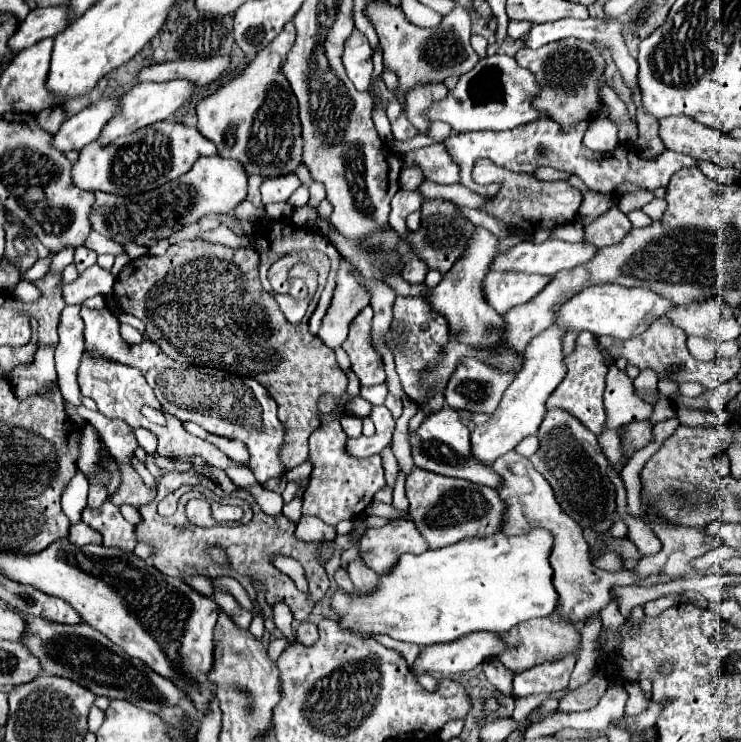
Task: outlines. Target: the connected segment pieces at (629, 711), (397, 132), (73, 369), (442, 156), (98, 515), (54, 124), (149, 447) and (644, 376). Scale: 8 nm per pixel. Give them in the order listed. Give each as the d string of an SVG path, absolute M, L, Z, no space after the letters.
M626 682L627 692L629 694L629 700L627 700L627 706L625 706L625 714L627 716L635 716L635 714L641 714L643 710L647 710L647 704L649 700L645 700L641 688L637 682Z
M399 98L399 102L402 106L402 113L399 118L391 123L392 134L395 139L401 141L411 139L418 134L418 130L409 122L406 117L406 100L405 98Z
M65 306L59 318L59 346L55 350L59 390L65 400L75 406L81 404L81 392L77 386L77 366L83 356L83 320L79 316L81 306Z
M433 144L421 150L415 150L407 154L407 158L403 158L399 164L405 166L411 162L419 164L427 180L433 180L437 184L457 184L459 182L459 168L451 160L443 144Z
M105 500L99 508L85 508L81 520L101 534L103 546L123 548L129 552L133 552L133 548L137 546L135 526L131 526L121 516L119 506L115 506L109 500Z
M59 106L47 108L47 110L39 112L39 124L41 124L41 128L47 130L47 132L51 132L51 134L55 134L59 130L59 126L63 124L63 120L65 120L65 112Z
M135 428L133 430L139 446L147 452L147 454L155 454L155 448L157 448L157 438L153 438L153 434L149 430L143 430L143 428Z
M643 370L643 372L639 372L639 376L633 380L635 388L637 388L647 400L651 400L651 402L653 402L653 394L655 394L655 390L657 390L657 382L659 382L659 378L657 378L657 374L655 374L653 370Z

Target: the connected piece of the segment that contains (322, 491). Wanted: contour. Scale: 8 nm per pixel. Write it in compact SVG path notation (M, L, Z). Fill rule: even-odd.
M331 420L327 424L321 424L308 439L309 450L308 459L313 462L313 472L311 472L311 484L306 489L303 496L302 514L306 516L317 516L323 522L337 526L341 520L351 520L357 518L373 500L375 492L381 490L385 486L385 478L383 478L383 464L381 464L381 456L371 456L371 458L353 458L351 454L347 454L347 434L343 432L339 420Z

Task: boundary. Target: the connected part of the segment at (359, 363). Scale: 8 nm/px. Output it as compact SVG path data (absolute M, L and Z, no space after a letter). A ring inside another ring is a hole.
M367 306L353 320L347 340L343 342L343 350L351 360L351 370L357 374L362 386L373 386L385 382L385 370L379 354L371 348L371 318L373 310Z

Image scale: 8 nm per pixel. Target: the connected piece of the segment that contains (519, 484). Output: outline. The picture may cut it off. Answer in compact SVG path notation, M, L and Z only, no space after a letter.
M509 452L501 458L497 458L492 465L495 474L501 476L503 484L497 488L501 500L505 502L505 520L501 524L501 532L505 534L525 534L525 530L533 528L545 528L553 534L553 554L549 556L549 564L553 566L553 586L559 594L561 602L561 614L571 620L571 624L583 624L589 620L591 614L603 610L611 596L609 588L615 584L638 584L638 577L633 568L625 568L625 576L619 572L609 574L601 572L591 564L589 558L589 544L583 538L583 528L573 522L557 504L555 494L549 486L549 482L533 468L529 458L519 456L517 452Z

